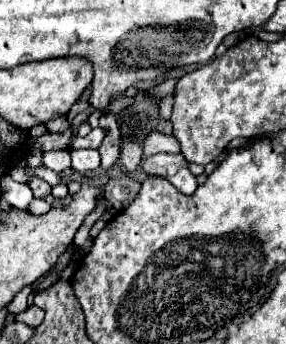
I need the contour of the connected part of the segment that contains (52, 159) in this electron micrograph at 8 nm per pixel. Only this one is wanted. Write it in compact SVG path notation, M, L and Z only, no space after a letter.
M47 151L41 155L41 165L55 171L57 175L65 169L71 167L71 157L69 151Z

